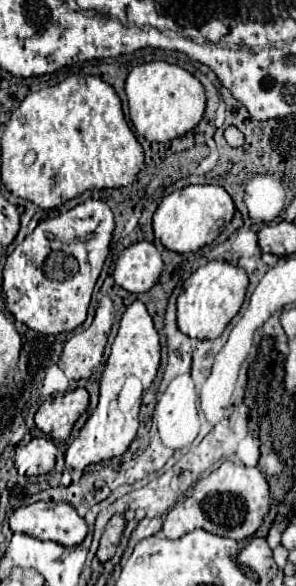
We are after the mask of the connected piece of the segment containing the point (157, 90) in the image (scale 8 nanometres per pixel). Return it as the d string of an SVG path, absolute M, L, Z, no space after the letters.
M165 61L137 65L125 81L125 95L135 131L155 143L167 143L185 135L201 121L205 111L203 85L185 69Z

